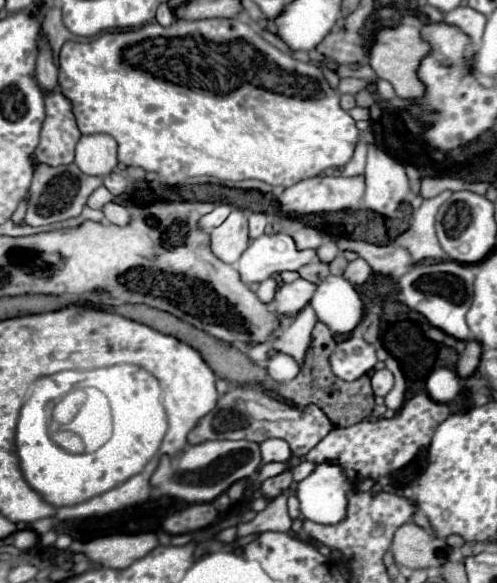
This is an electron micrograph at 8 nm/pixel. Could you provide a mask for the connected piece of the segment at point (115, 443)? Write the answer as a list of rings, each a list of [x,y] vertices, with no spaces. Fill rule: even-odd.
[[[115,364],[109,368],[95,368],[95,370],[81,370],[81,372],[79,370],[65,370],[65,372],[57,372],[51,376],[43,376],[33,384],[31,396],[19,414],[17,454],[21,460],[23,476],[33,490],[37,490],[53,506],[73,506],[73,504],[85,502],[93,496],[99,496],[99,494],[107,492],[109,488],[115,488],[117,484],[139,474],[145,468],[145,464],[157,454],[165,432],[167,432],[167,420],[165,420],[165,410],[161,408],[161,386],[157,384],[157,378],[153,378],[147,370],[133,366],[133,364]],[[87,386],[97,388],[107,396],[109,406],[111,406],[111,416],[113,416],[113,436],[99,450],[95,450],[91,454],[85,454],[85,452],[71,454],[71,452],[63,450],[61,446],[57,446],[51,440],[51,436],[45,432],[45,424],[49,424],[45,406],[49,402],[59,400],[61,396],[65,396],[67,392],[71,392],[75,388],[87,388]]]

